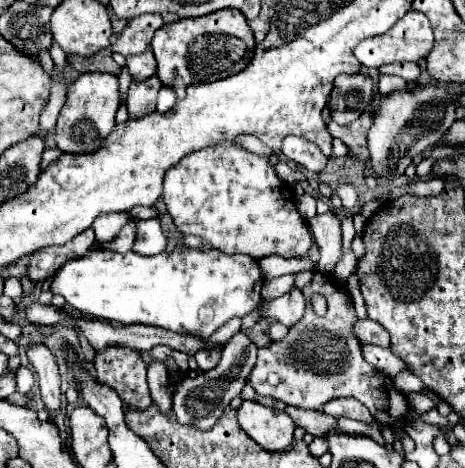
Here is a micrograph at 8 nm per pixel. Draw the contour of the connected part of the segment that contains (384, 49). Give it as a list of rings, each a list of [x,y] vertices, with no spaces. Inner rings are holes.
[[[410,10],[386,34],[380,34],[380,36],[360,42],[354,48],[354,56],[358,58],[358,62],[362,66],[380,68],[382,64],[390,64],[390,62],[418,62],[432,50],[432,46],[434,46],[434,34],[432,34],[428,18],[416,10]]]

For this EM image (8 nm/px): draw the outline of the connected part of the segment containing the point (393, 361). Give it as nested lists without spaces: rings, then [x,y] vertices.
[[[362,346],[362,356],[368,364],[376,366],[382,374],[394,378],[398,372],[408,370],[404,362],[400,362],[388,348],[378,348],[378,346]]]

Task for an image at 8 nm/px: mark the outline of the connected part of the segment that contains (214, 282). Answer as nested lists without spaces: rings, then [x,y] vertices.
[[[202,240],[198,248],[180,244],[172,252],[160,252],[156,256],[140,256],[136,252],[118,254],[110,250],[90,250],[86,256],[66,262],[58,270],[52,282],[52,292],[62,294],[66,298],[66,304],[90,318],[120,324],[148,324],[180,334],[208,338],[230,318],[242,318],[252,312],[262,298],[262,284],[264,278],[256,258],[248,258],[248,254],[224,254],[222,250],[212,250],[212,246]]]

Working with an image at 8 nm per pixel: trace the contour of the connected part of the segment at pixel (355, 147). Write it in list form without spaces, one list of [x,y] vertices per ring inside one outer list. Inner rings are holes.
[[[372,102],[368,104],[368,110],[364,110],[364,114],[348,124],[348,126],[340,126],[336,122],[328,122],[328,132],[332,136],[338,136],[344,140],[344,144],[348,146],[348,154],[354,156],[356,160],[360,162],[368,162],[368,148],[366,148],[366,134],[368,134],[368,128],[372,126]]]

